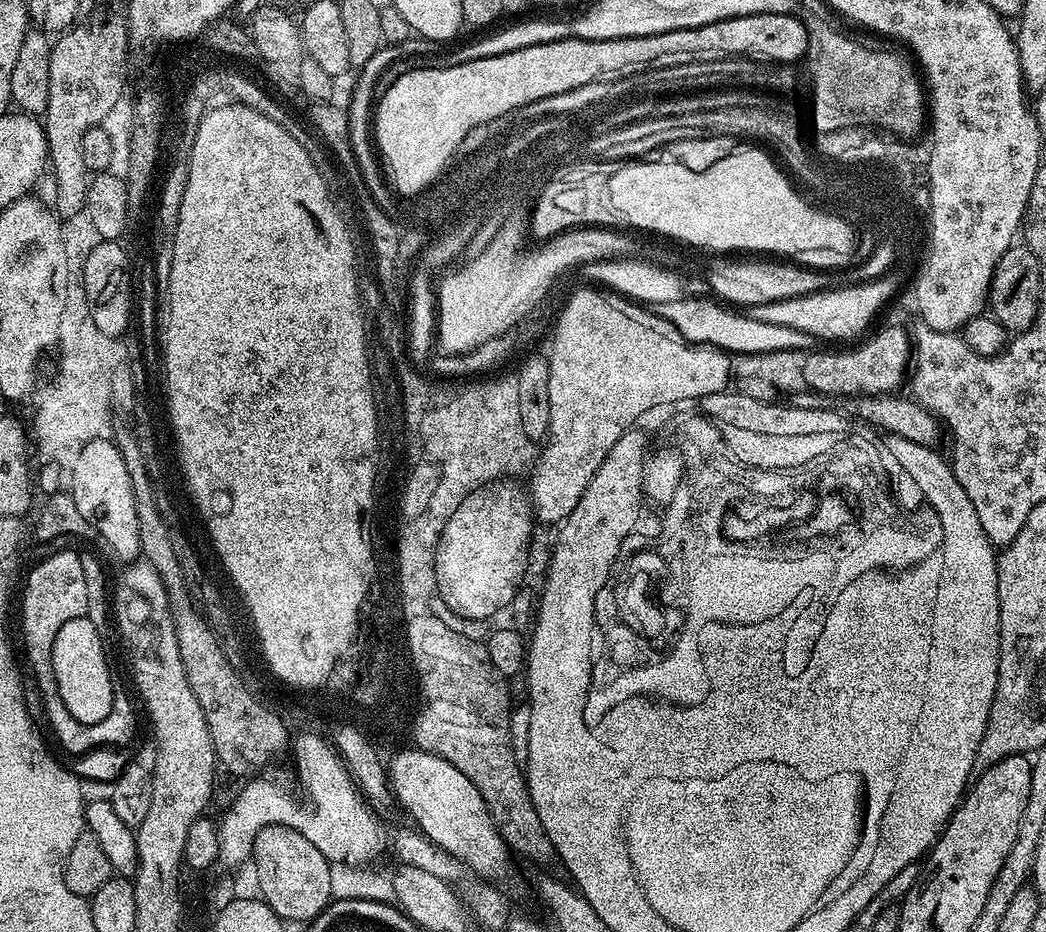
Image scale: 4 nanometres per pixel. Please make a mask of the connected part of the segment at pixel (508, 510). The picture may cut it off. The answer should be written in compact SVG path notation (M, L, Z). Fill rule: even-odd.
M504 487L499 489L491 489L489 492L480 492L480 496L472 496L472 500L464 504L464 508L460 508L460 512L456 512L456 516L452 516L452 524L448 524L448 536L444 536L444 544L440 544L440 584L441 587L436 591L440 595L440 599L450 607L454 614L465 616L468 619L478 619L487 621L489 617L495 614L496 610L502 610L507 604L511 604L512 599L516 597L516 593L521 591L522 584L520 579L524 576L524 567L528 564L528 543L532 540L532 508L528 505L528 500L519 492L519 487Z

